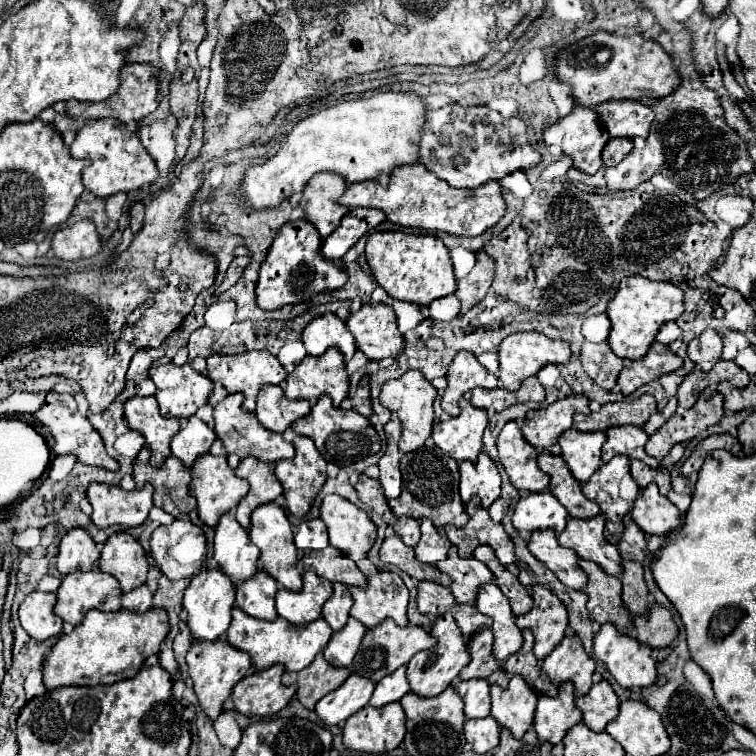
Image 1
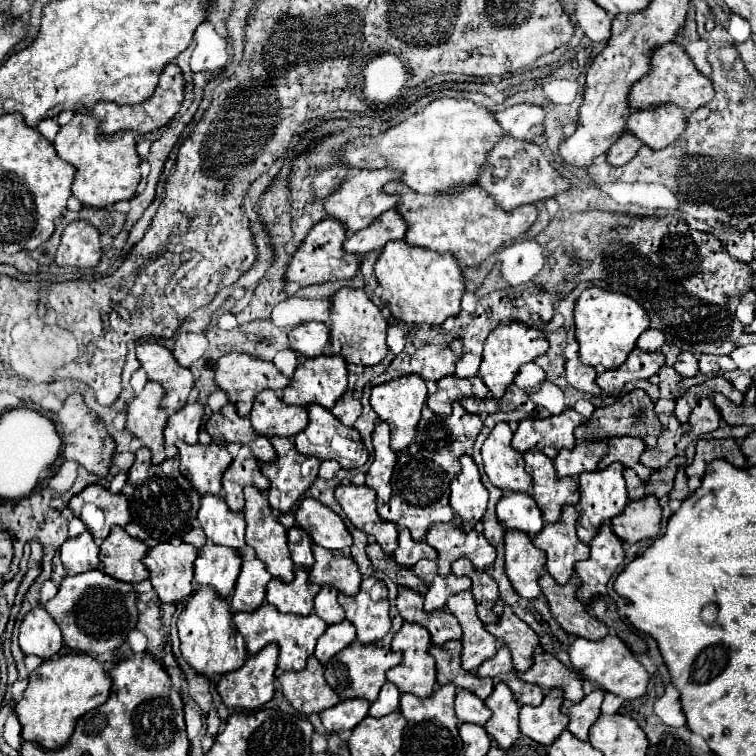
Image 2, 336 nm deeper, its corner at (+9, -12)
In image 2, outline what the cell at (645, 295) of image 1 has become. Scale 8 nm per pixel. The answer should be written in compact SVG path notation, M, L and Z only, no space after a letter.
M587 288L575 306L575 332L579 342L579 358L597 370L613 370L623 364L625 356L635 348L637 338L649 328L647 312L621 292Z

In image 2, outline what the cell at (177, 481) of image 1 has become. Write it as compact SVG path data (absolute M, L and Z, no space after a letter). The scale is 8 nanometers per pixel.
M147 448L137 450L135 462L129 470L129 478L121 494L129 500L133 522L137 522L147 536L159 542L179 542L183 534L193 528L191 524L197 518L197 510L201 504L201 496L193 490L189 480L181 476L177 456L165 460L159 466L153 466L151 452Z

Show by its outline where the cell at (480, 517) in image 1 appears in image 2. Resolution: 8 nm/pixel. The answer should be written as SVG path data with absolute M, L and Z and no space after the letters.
M433 524L427 532L427 542L439 552L437 566L441 576L451 572L451 562L457 558L469 558L477 572L485 572L487 566L495 562L495 548L487 542L487 538L475 530L461 532L447 524Z

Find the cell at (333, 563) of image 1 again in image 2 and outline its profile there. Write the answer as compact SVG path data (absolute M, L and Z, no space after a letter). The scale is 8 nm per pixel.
M313 546L313 556L315 564L313 568L309 568L309 582L319 586L333 586L347 596L359 592L361 574L351 556L345 556L343 552L325 550L321 546Z

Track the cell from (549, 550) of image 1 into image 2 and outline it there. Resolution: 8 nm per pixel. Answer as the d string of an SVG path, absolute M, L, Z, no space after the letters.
M511 530L505 534L505 570L521 598L541 596L539 576L545 572L545 562L545 554L533 546L529 534Z

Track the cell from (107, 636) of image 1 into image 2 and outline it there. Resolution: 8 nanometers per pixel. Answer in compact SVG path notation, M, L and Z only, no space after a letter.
M73 652L45 660L29 674L29 686L23 700L17 702L15 712L23 726L23 738L35 742L47 750L61 748L73 734L73 724L85 712L107 702L111 694L111 676L105 664L97 658Z

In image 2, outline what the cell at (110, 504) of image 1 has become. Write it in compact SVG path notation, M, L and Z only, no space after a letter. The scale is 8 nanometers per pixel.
M91 484L83 492L79 492L79 494L75 494L71 498L69 508L73 510L75 516L81 516L81 508L87 502L97 504L103 510L103 514L105 514L105 526L99 532L93 532L95 538L107 538L113 526L125 528L131 522L129 504L127 504L123 494L111 494L107 488L103 488L99 484Z

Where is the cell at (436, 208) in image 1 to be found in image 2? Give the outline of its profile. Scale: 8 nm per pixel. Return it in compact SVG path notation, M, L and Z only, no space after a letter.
M389 182L385 184L383 192L399 196L397 212L407 224L405 242L409 246L419 246L435 252L451 252L461 266L481 264L497 248L527 232L537 216L537 210L531 204L513 208L509 212L503 210L477 184L469 184L455 192L420 194L403 186L401 182Z

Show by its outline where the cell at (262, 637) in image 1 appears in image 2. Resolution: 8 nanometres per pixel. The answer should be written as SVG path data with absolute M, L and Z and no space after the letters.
M261 604L261 608L257 608L255 612L235 612L233 614L233 624L237 628L237 632L243 636L245 640L245 648L247 652L253 656L257 654L261 648L265 648L267 644L277 644L279 646L279 660L277 666L283 672L295 672L295 670L303 670L307 664L307 658L313 654L317 638L325 632L327 624L317 616L317 614L309 614L309 616L297 616L297 614L281 614L277 608L273 608L271 604Z

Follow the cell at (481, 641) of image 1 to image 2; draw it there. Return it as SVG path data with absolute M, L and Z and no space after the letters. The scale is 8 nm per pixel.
M447 642L443 646L431 646L429 652L437 662L437 682L439 684L455 684L465 688L477 696L491 692L491 680L483 680L471 672L465 672L461 666L461 642Z

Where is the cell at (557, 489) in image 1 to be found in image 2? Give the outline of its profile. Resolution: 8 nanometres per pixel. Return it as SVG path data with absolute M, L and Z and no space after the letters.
M539 450L525 452L525 472L533 478L533 498L545 522L561 520L565 506L579 504L579 484L573 478L559 478L553 462Z

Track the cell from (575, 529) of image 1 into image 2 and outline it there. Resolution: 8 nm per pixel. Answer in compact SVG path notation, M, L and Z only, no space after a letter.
M565 506L565 514L557 524L547 524L535 538L533 544L547 556L547 572L557 584L567 584L575 572L575 564L589 558L589 546L577 538L575 506Z

